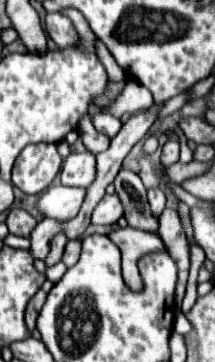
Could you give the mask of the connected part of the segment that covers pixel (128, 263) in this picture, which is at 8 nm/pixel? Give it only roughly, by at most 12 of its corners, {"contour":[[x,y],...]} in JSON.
{"contour":[[125,227],[109,239],[123,253],[123,281],[143,291],[137,263],[165,249],[151,231]]}

